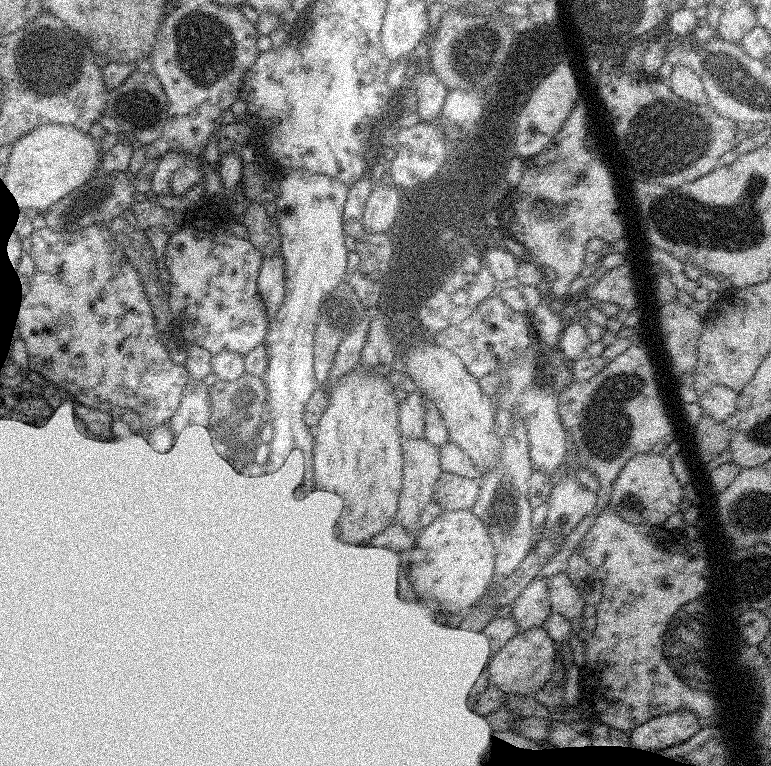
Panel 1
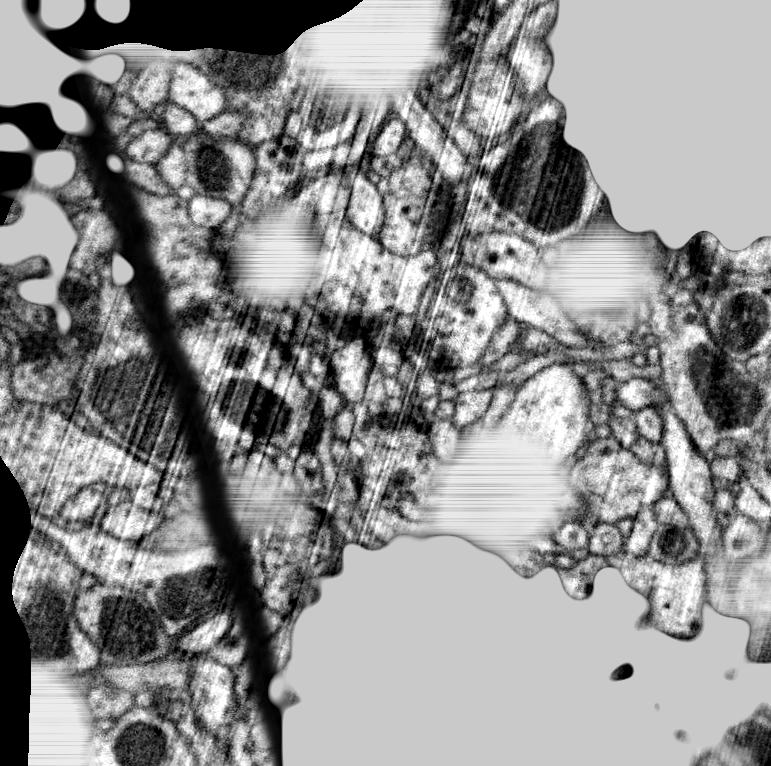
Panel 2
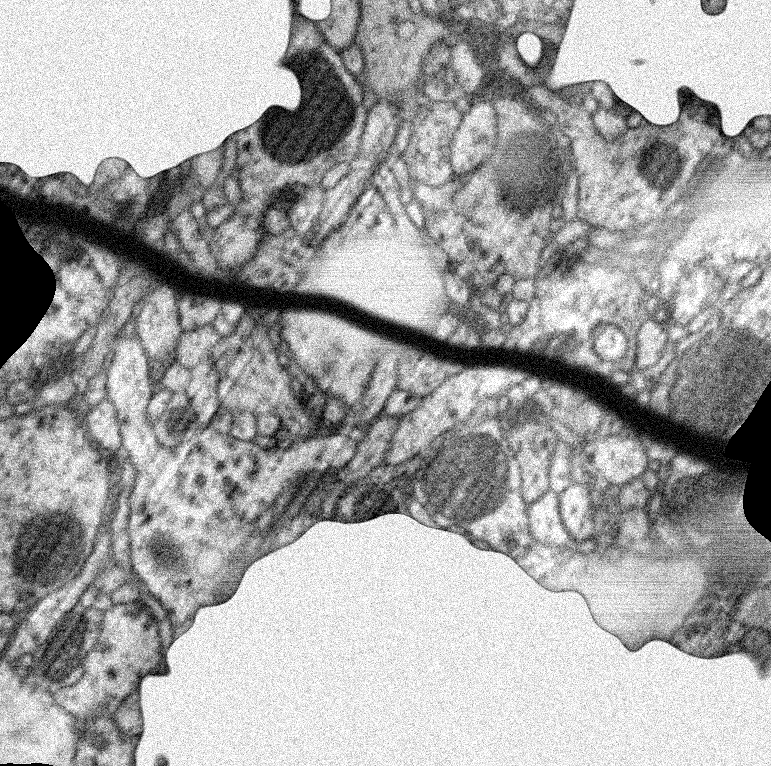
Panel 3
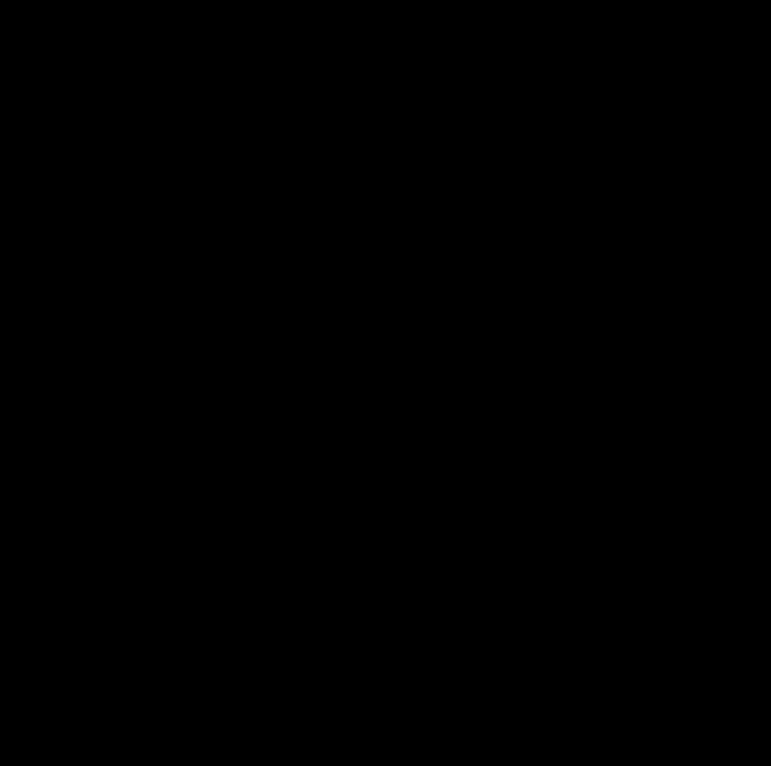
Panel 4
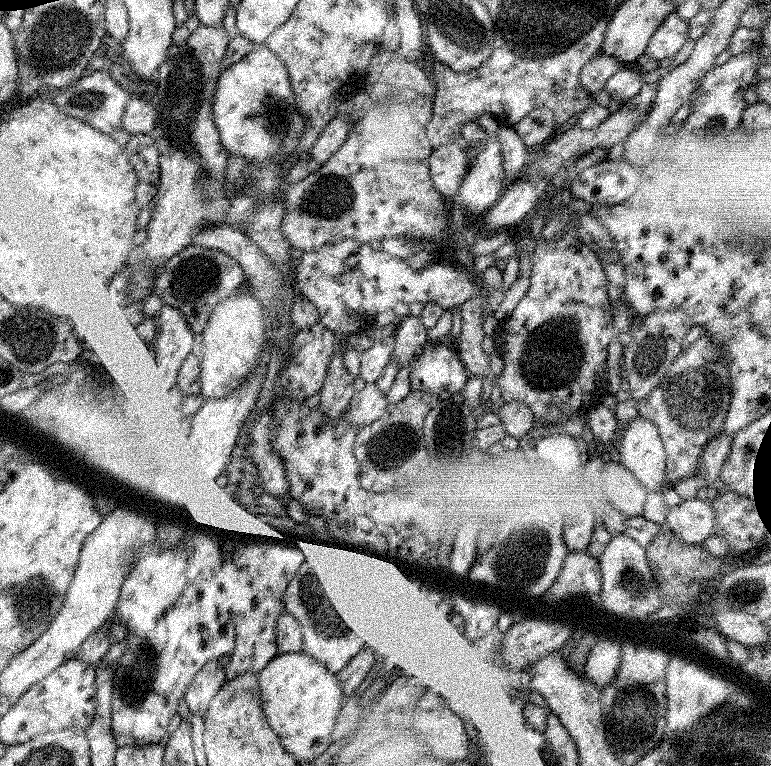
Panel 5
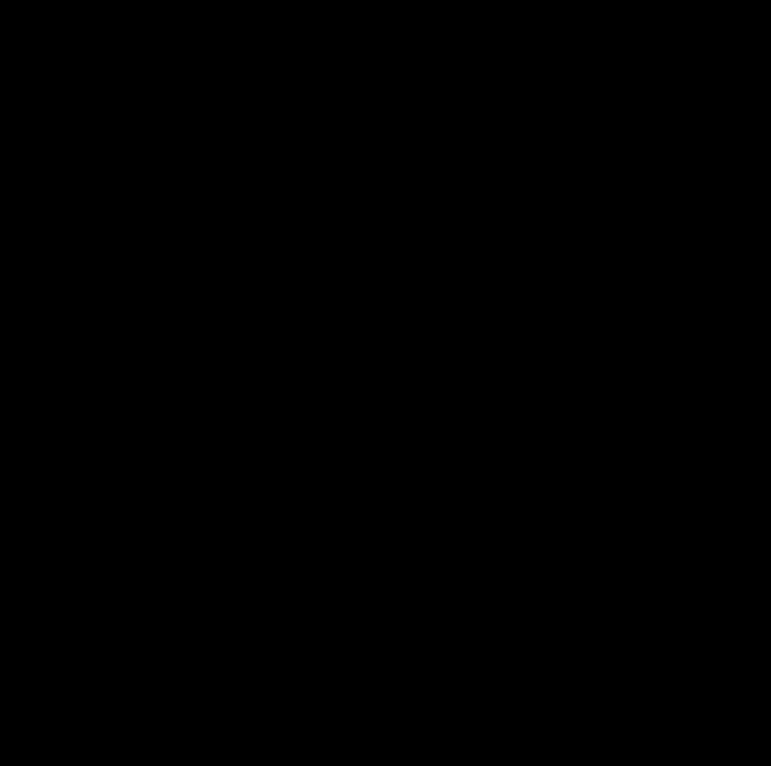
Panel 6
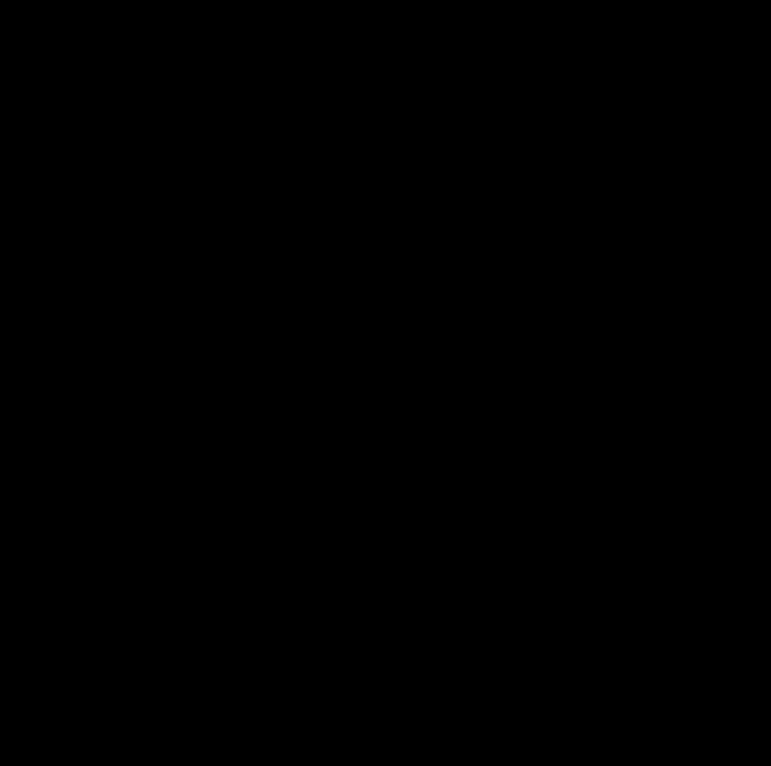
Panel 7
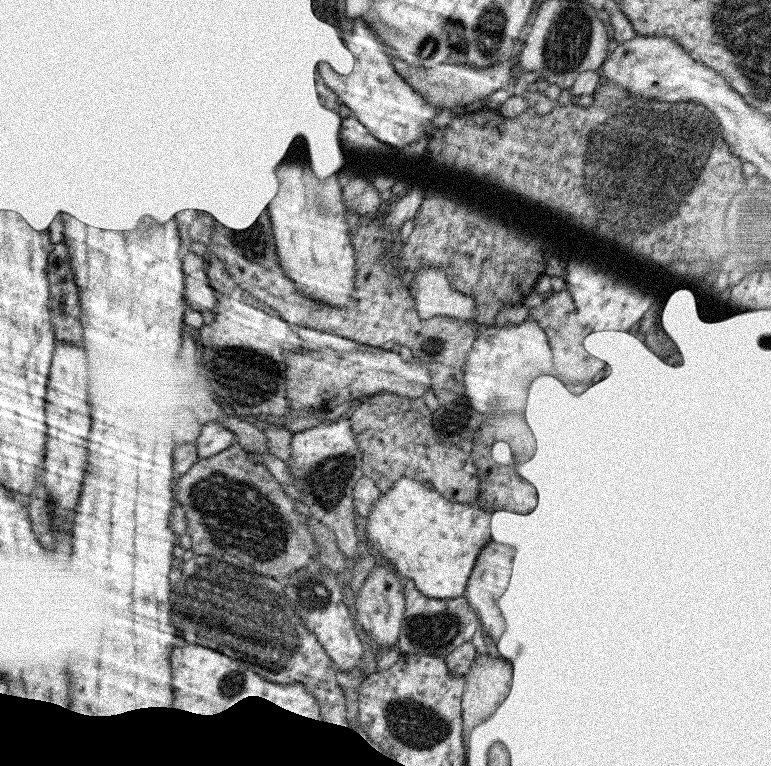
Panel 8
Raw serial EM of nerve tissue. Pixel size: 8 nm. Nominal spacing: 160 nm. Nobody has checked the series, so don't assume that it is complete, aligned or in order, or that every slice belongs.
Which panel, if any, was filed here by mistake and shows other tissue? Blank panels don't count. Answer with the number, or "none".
8

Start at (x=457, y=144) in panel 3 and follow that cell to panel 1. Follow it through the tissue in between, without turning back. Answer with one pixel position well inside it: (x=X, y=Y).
(x=541, y=121)

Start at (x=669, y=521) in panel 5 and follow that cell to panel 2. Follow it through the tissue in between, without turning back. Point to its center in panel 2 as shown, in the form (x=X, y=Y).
(x=128, y=523)

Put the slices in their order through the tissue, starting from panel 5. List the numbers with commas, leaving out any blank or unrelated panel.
5, 2, 3, 1

